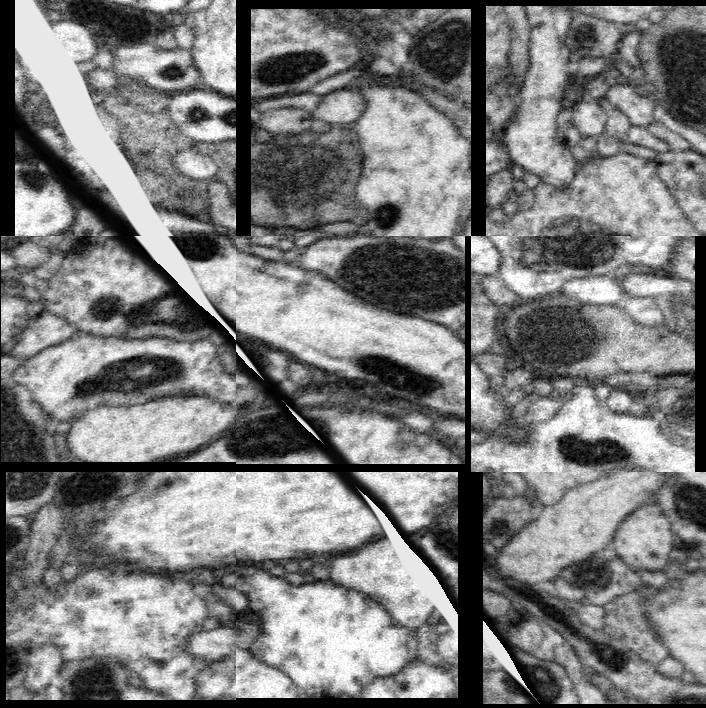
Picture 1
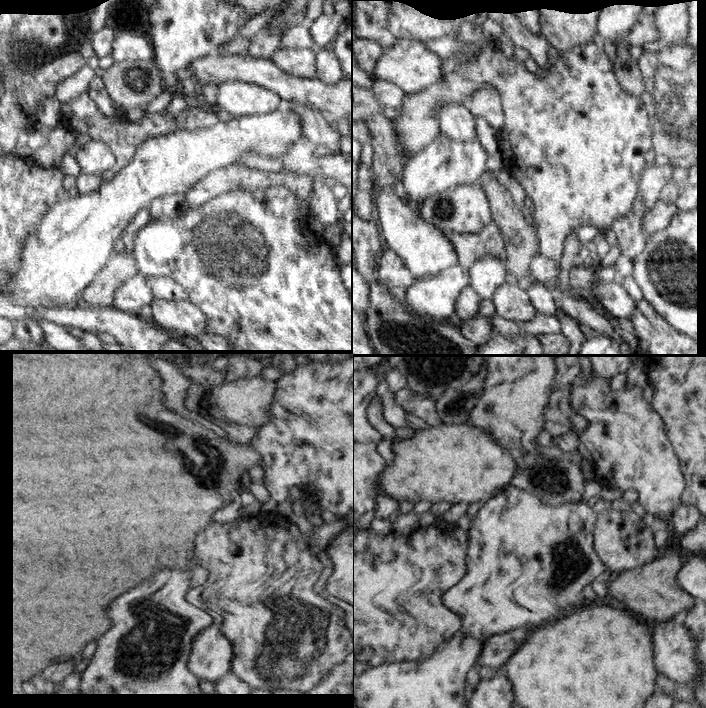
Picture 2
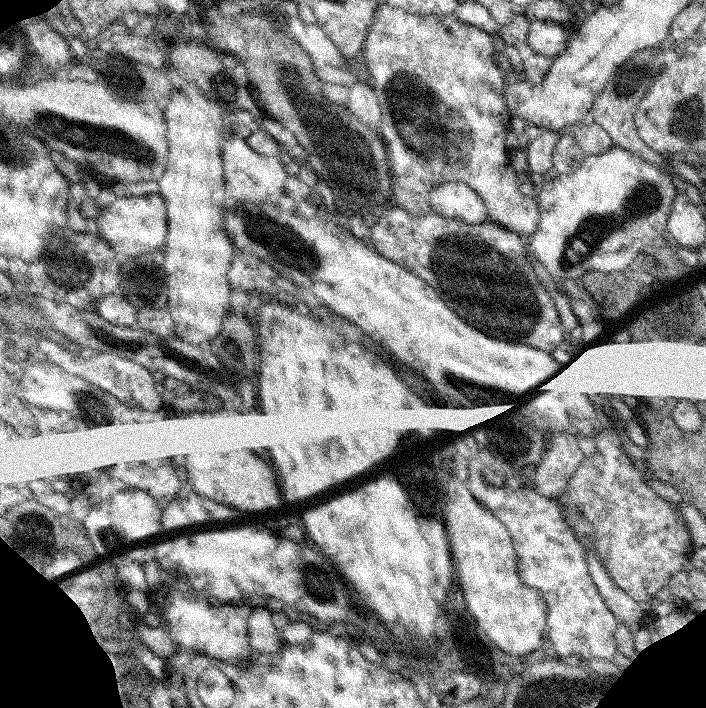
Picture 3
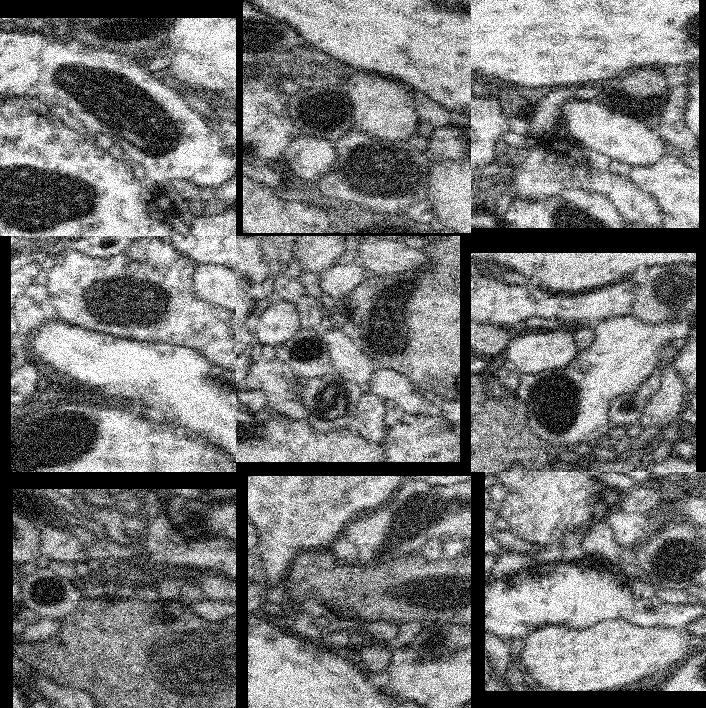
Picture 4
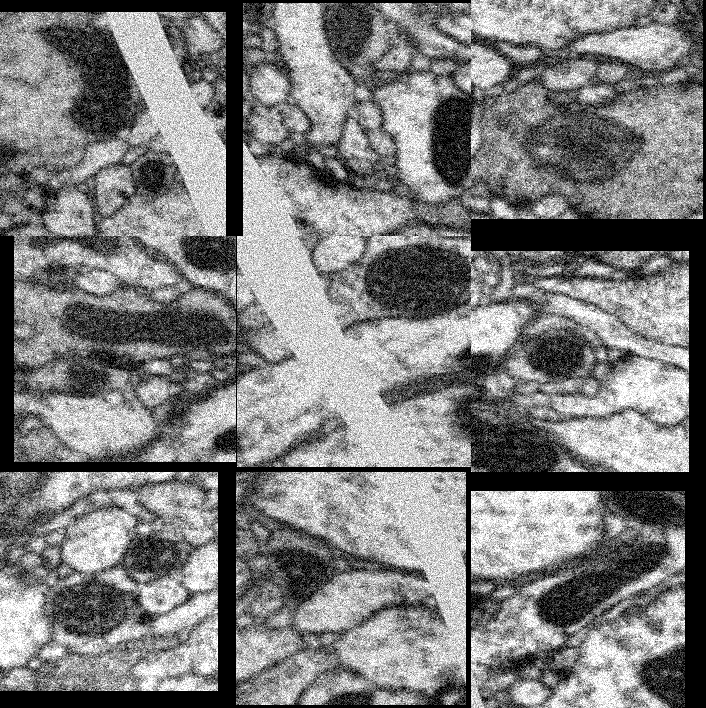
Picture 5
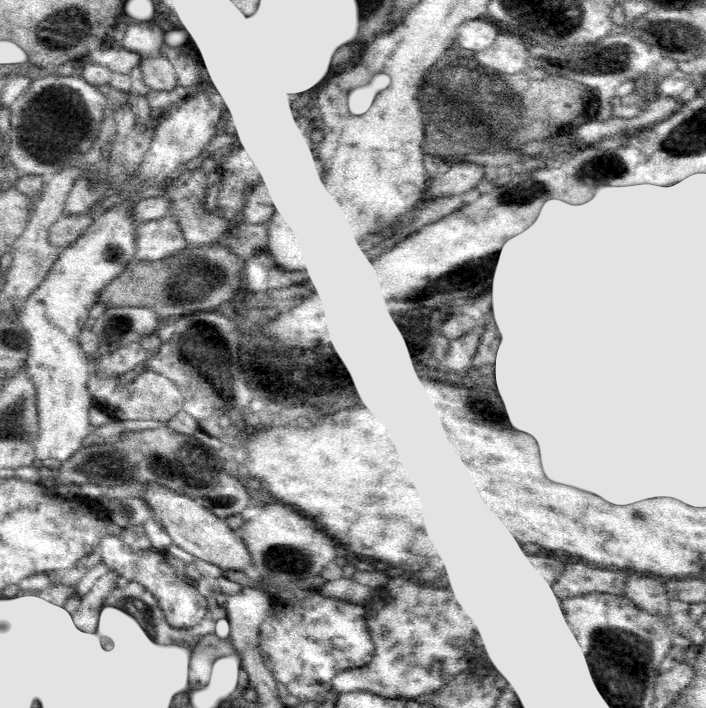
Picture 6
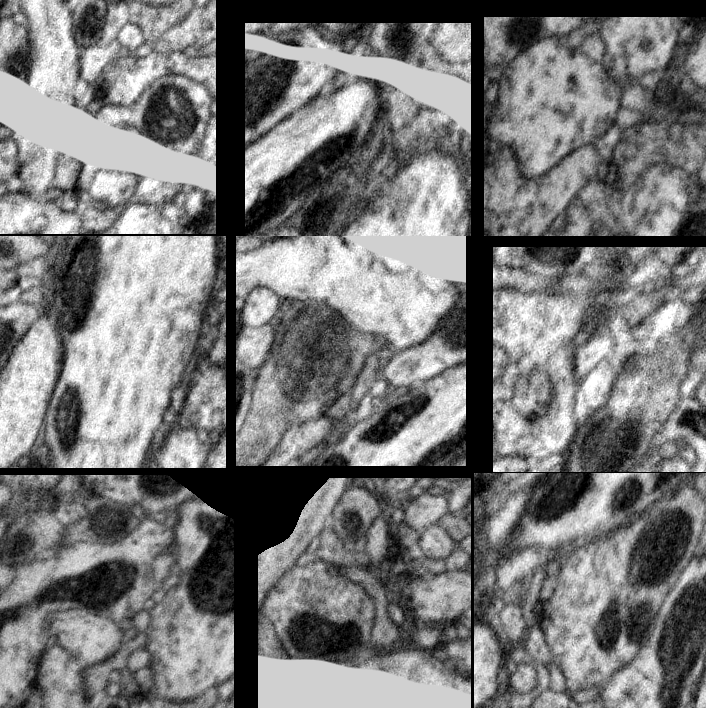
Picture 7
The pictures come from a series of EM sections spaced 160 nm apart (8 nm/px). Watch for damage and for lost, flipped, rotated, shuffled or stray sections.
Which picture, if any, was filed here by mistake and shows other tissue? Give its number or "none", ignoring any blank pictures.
2

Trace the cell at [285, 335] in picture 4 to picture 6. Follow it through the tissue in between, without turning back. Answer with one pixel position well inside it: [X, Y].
[158, 75]

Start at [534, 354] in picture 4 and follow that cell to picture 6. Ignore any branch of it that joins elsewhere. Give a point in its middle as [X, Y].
[476, 36]

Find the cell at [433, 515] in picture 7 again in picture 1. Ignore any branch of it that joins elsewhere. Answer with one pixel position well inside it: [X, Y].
[639, 110]

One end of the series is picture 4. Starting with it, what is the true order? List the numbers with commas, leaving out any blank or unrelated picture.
4, 5, 3, 1, 7, 6

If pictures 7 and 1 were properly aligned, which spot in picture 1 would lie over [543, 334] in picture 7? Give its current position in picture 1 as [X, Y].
[620, 230]

